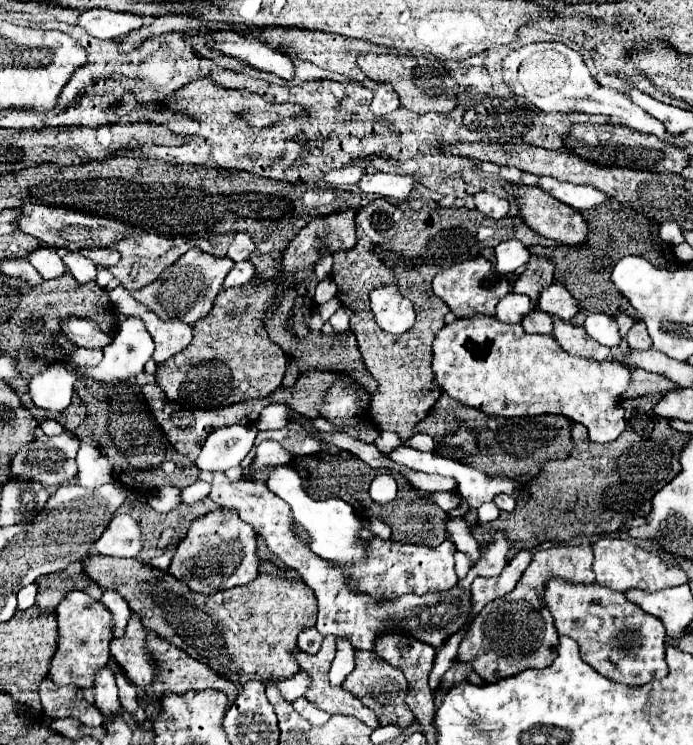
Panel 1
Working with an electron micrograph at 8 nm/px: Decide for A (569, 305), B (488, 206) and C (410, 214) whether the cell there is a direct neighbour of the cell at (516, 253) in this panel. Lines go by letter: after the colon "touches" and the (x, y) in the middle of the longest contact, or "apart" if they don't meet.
A: apart
B: apart
C: touches (516, 239)

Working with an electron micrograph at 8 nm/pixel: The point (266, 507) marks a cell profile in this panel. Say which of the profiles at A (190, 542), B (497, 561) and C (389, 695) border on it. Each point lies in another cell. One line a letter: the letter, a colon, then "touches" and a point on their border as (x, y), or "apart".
A: touches (240, 517)
B: touches (462, 588)
C: touches (364, 650)

